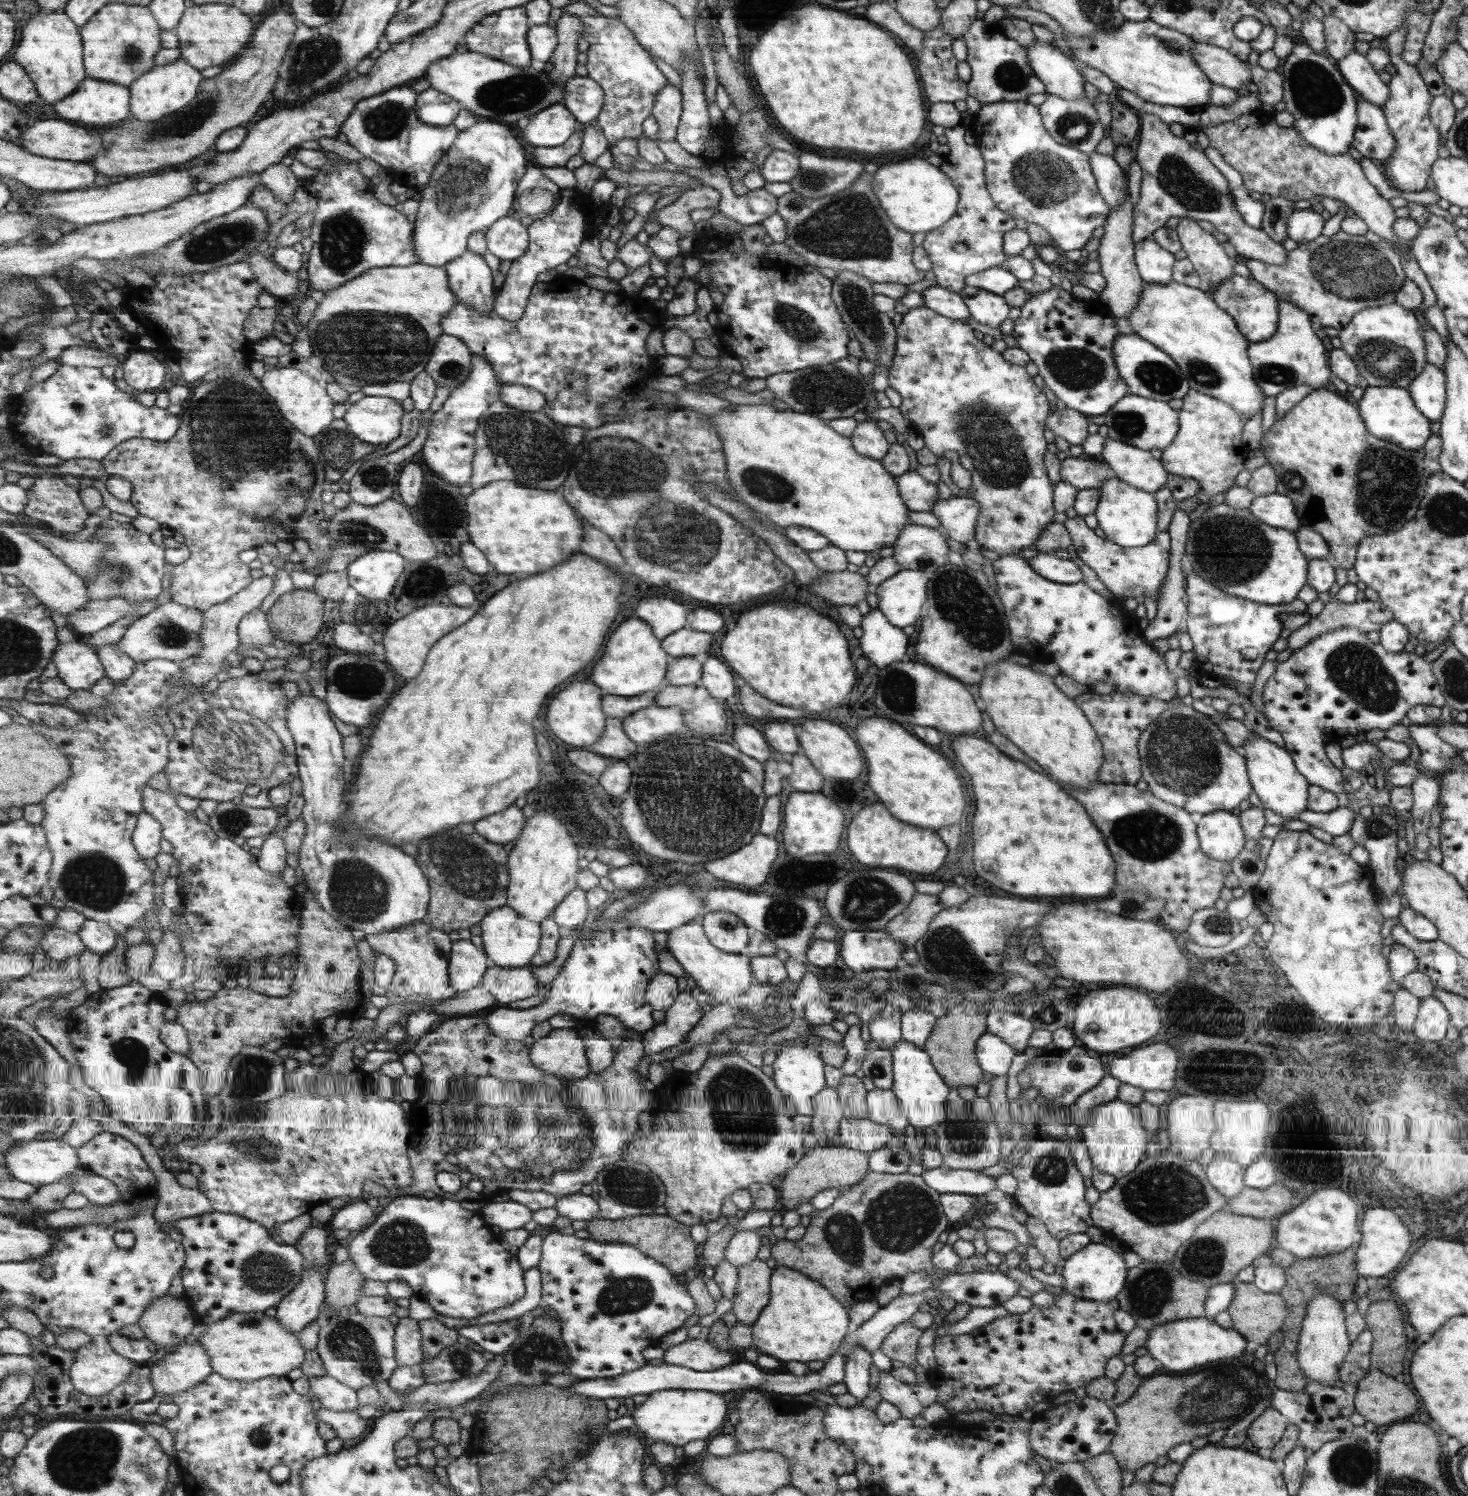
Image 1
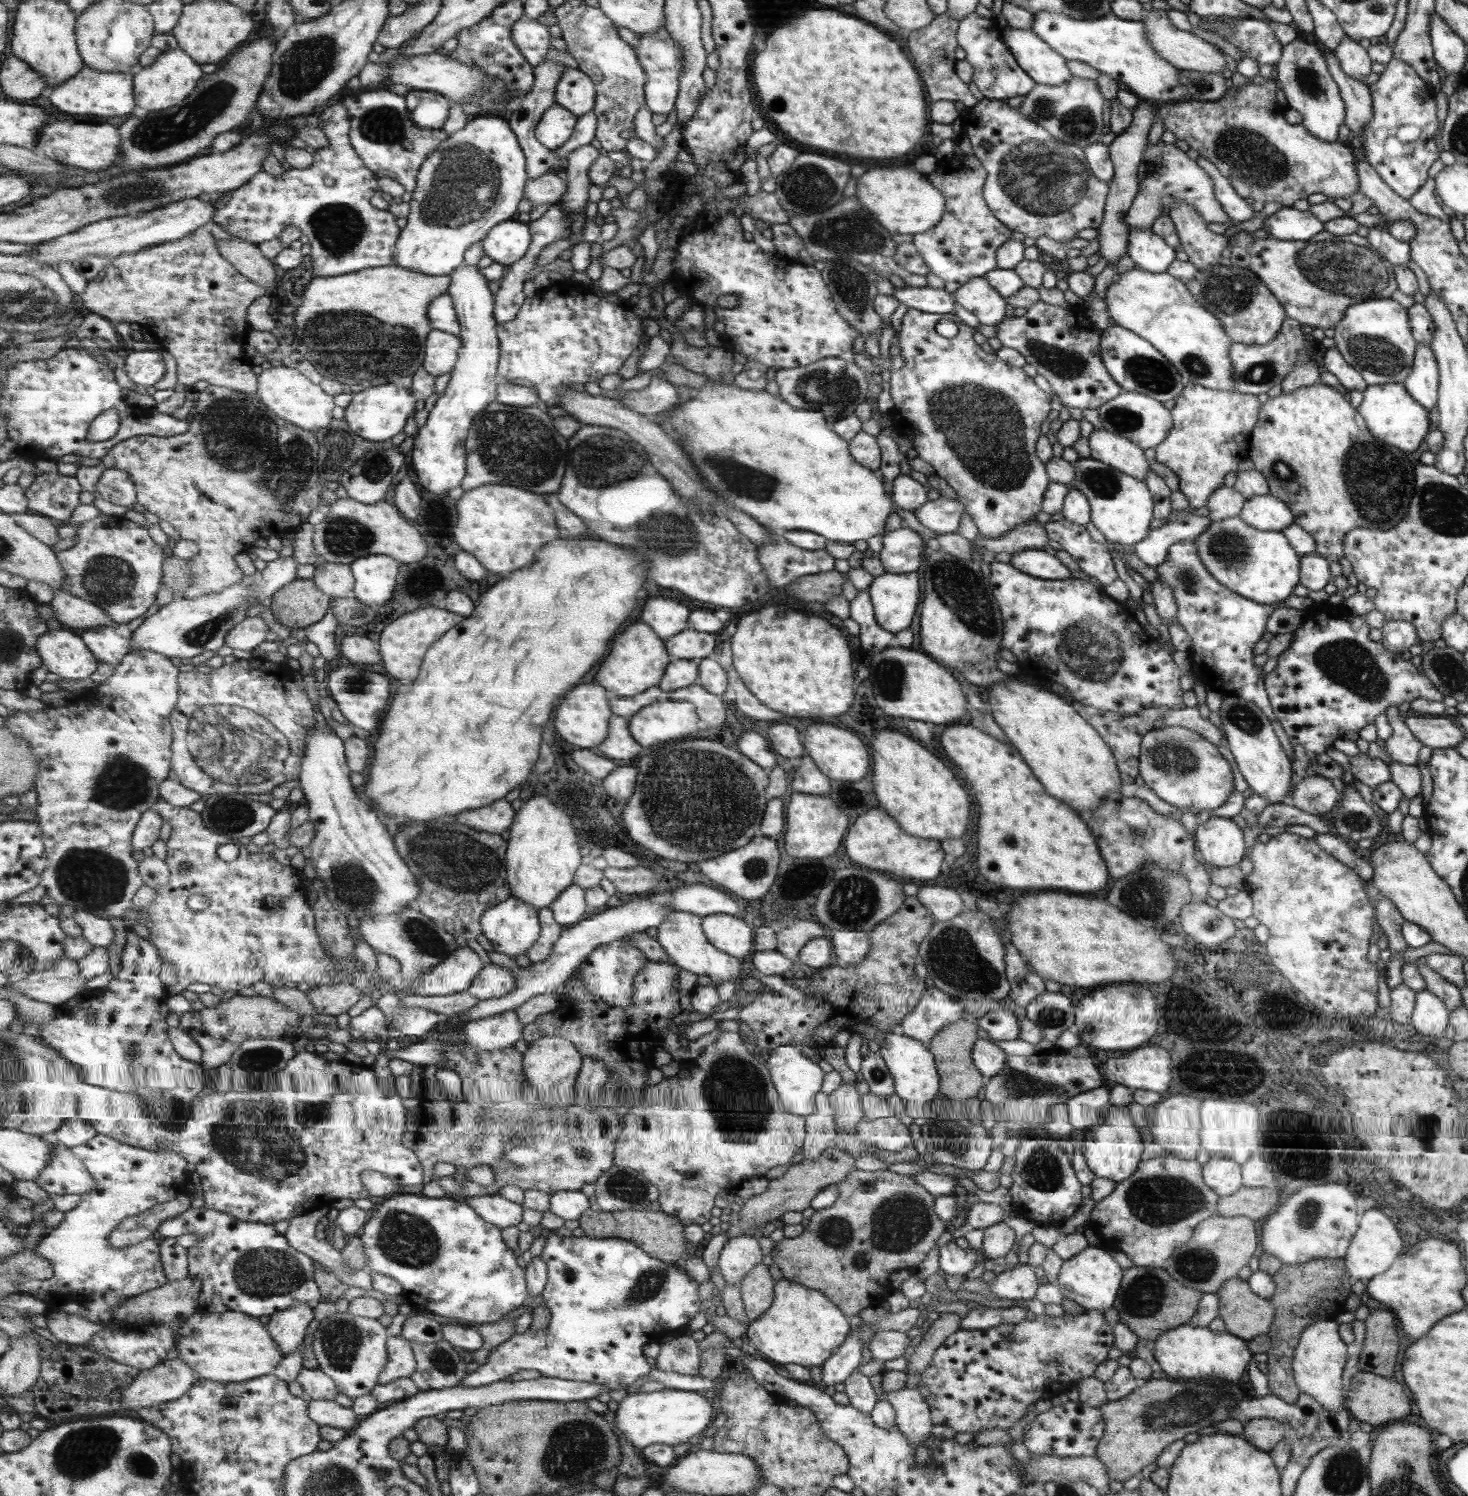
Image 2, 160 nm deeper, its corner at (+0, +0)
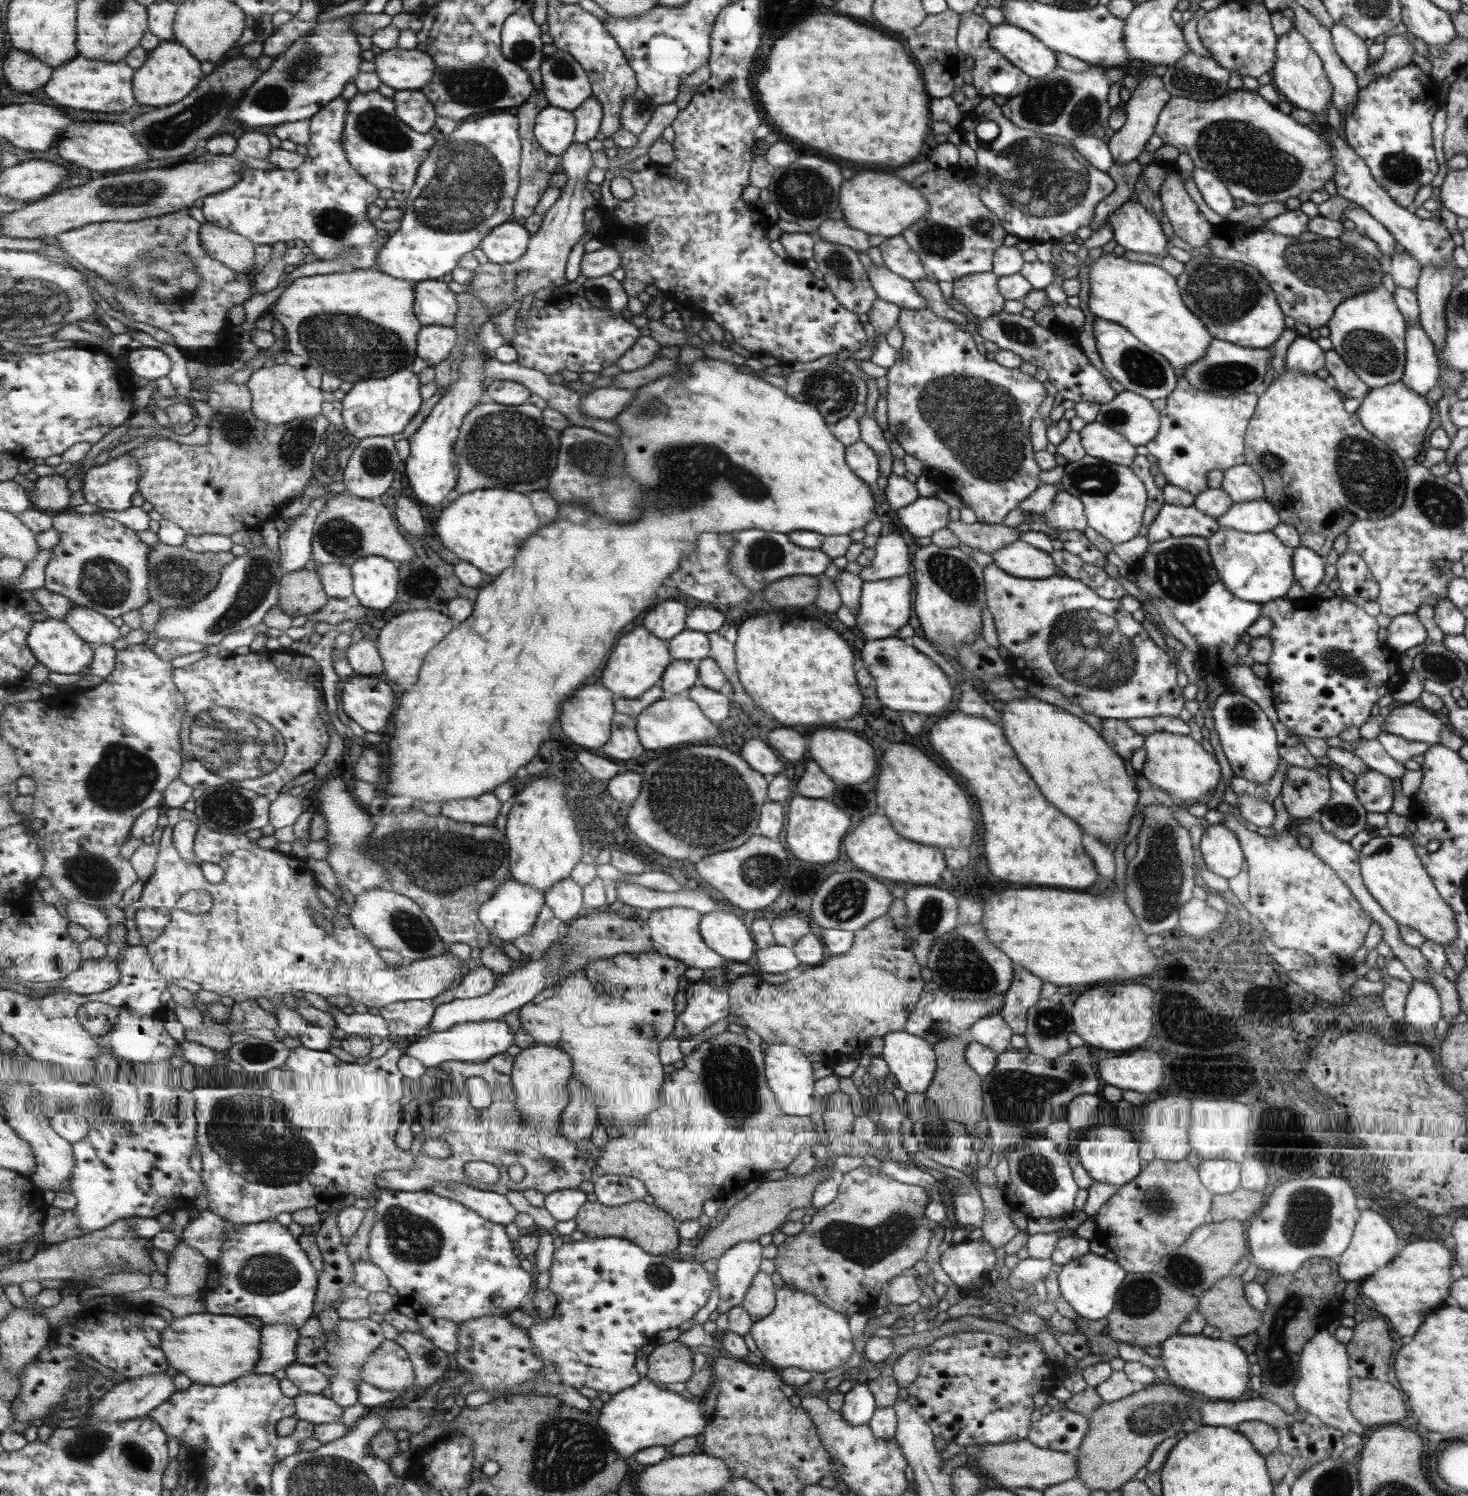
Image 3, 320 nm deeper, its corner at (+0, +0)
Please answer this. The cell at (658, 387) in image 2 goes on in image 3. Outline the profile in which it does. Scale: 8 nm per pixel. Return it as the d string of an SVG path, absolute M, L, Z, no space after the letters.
M615 386L602 387L592 390L583 396L580 409L586 416L614 419L634 397L634 390L617 388Z

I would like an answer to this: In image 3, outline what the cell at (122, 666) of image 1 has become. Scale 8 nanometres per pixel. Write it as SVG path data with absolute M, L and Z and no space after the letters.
M77 605L67 612L65 621L71 626L83 640L86 640L93 648L97 645L107 644L119 640L124 636L125 630L117 628L109 616Z

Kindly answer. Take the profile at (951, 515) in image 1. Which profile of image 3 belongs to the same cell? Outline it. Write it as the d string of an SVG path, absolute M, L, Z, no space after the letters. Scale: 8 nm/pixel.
M918 496L911 504L897 509L895 514L905 530L918 540L946 526L947 510L948 506L935 496Z

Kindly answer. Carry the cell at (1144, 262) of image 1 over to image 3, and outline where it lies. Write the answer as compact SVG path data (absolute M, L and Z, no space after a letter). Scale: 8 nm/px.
M1132 195L1104 220L1112 230L1112 239L1126 251L1156 255L1163 250L1168 239L1159 223Z

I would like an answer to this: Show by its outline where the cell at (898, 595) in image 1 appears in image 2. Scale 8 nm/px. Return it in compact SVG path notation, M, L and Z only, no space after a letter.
M917 572L881 574L873 577L866 591L874 606L875 620L883 630L894 635L911 624L919 602Z

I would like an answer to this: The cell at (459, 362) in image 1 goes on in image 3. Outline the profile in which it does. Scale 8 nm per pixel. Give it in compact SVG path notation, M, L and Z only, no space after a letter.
M423 325L418 334L418 356L427 360L431 367L443 362L455 346L457 330L453 326Z

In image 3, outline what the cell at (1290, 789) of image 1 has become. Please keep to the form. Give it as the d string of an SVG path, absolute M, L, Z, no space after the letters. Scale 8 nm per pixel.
M1225 691L1215 698L1211 716L1219 744L1234 776L1255 784L1264 783L1274 774L1279 760L1274 728L1266 713L1254 701L1238 692Z

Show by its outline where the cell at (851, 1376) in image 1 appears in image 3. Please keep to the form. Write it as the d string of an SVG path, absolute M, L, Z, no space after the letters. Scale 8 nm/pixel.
M853 1383L852 1387L843 1395L843 1404L839 1410L843 1420L851 1426L867 1424L873 1417L874 1396L866 1383Z

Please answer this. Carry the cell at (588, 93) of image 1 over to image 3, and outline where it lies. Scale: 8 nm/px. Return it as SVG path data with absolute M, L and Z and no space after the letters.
M557 50L544 57L540 73L550 106L574 112L594 97L586 70L570 52Z

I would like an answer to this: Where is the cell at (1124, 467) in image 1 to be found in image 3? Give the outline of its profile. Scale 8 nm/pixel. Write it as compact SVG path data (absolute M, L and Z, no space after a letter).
M1097 420L1085 423L1078 435L1080 444L1089 456L1128 466L1136 455L1134 446L1131 446L1118 432Z

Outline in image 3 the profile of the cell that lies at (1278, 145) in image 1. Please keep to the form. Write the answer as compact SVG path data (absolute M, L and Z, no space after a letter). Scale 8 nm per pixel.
M1245 88L1241 90L1231 90L1227 95L1217 98L1216 100L1207 100L1207 102L1198 102L1197 100L1173 96L1167 100L1167 103L1159 112L1156 121L1154 134L1161 138L1163 145L1172 146L1173 148L1176 148L1179 153L1186 153L1187 156L1191 158L1194 168L1209 169L1216 177L1224 182L1233 199L1241 200L1243 203L1249 205L1259 206L1261 204L1266 204L1267 202L1284 203L1288 198L1297 197L1299 192L1305 192L1305 190L1311 192L1311 190L1321 188L1325 182L1332 180L1332 176L1334 175L1334 160L1330 160L1332 157L1330 156L1331 146L1325 144L1325 142L1323 142L1313 130L1309 130L1307 126L1295 122L1296 120L1291 117L1290 114L1282 114L1277 110L1276 106L1268 104L1256 93L1256 90L1251 91L1246 90Z

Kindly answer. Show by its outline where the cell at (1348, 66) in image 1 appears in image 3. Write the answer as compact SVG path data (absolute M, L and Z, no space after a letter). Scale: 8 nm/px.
M1332 24L1330 37L1335 52L1340 56L1343 65L1355 76L1363 74L1370 66L1365 43L1345 25Z

